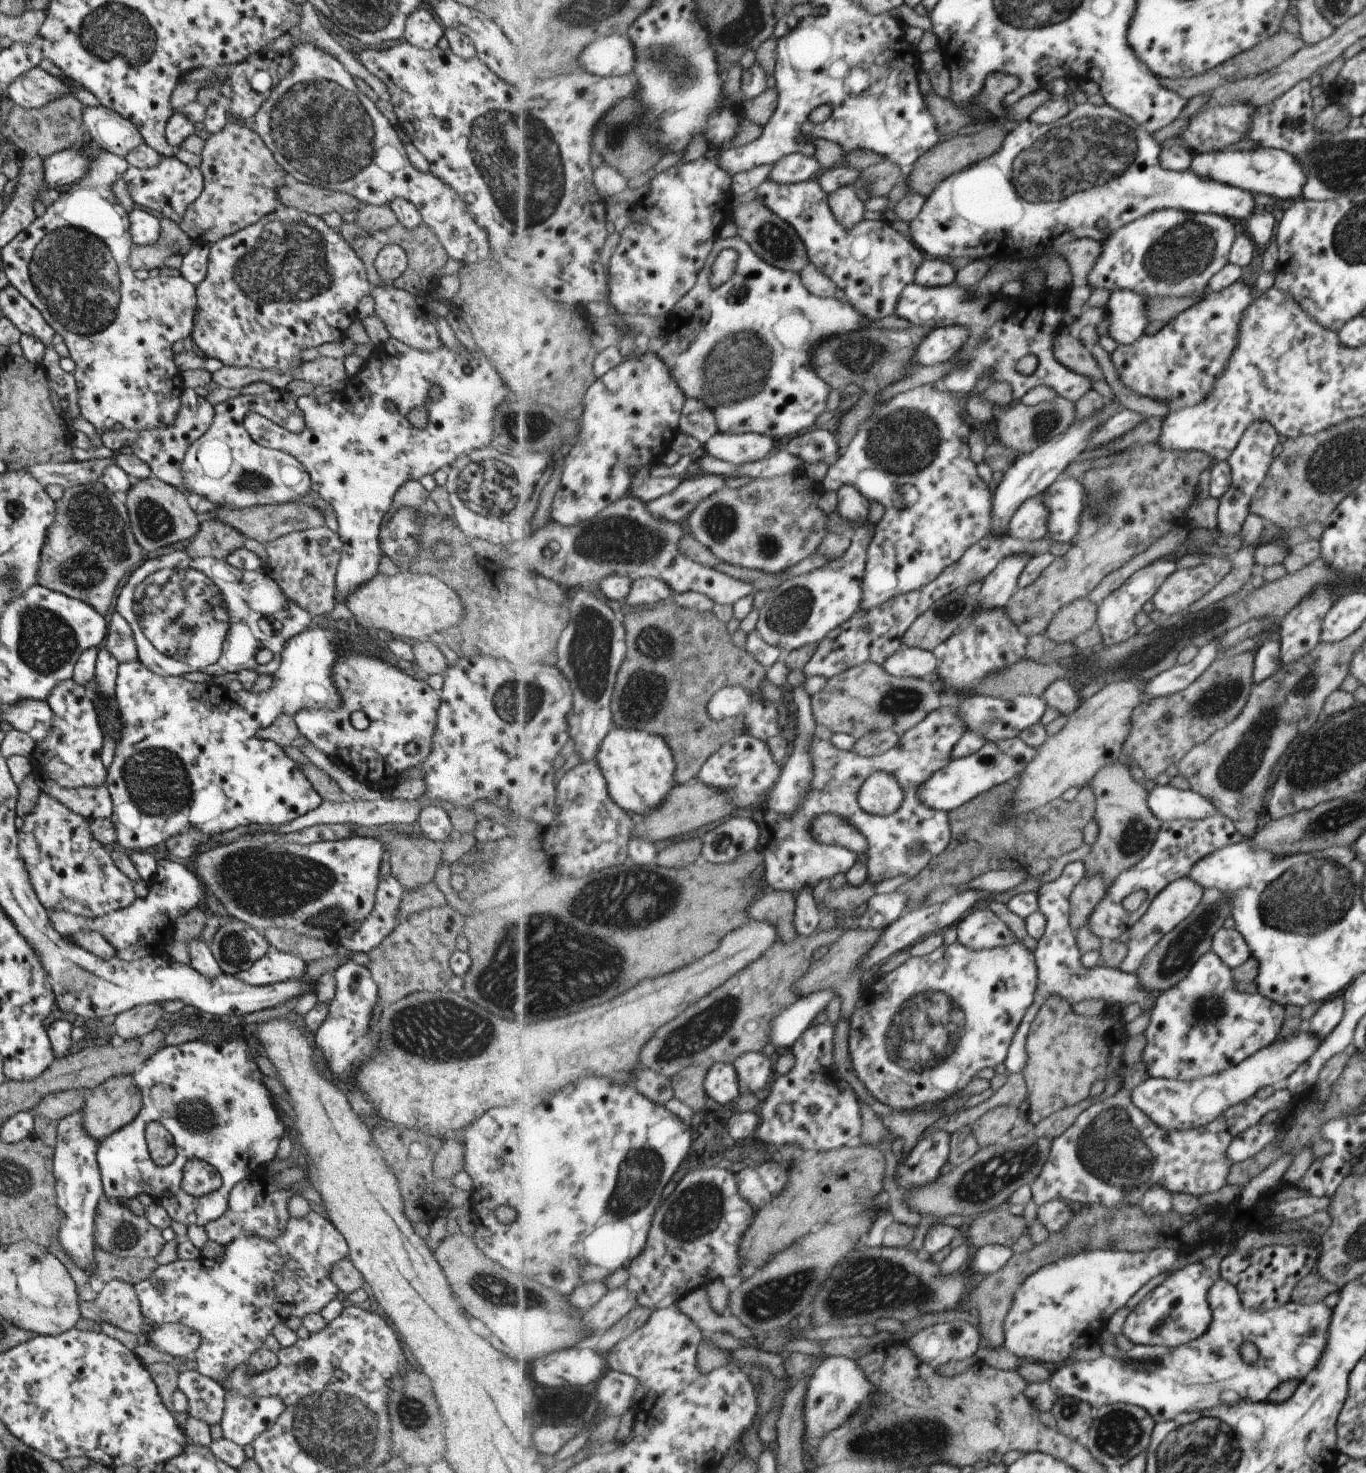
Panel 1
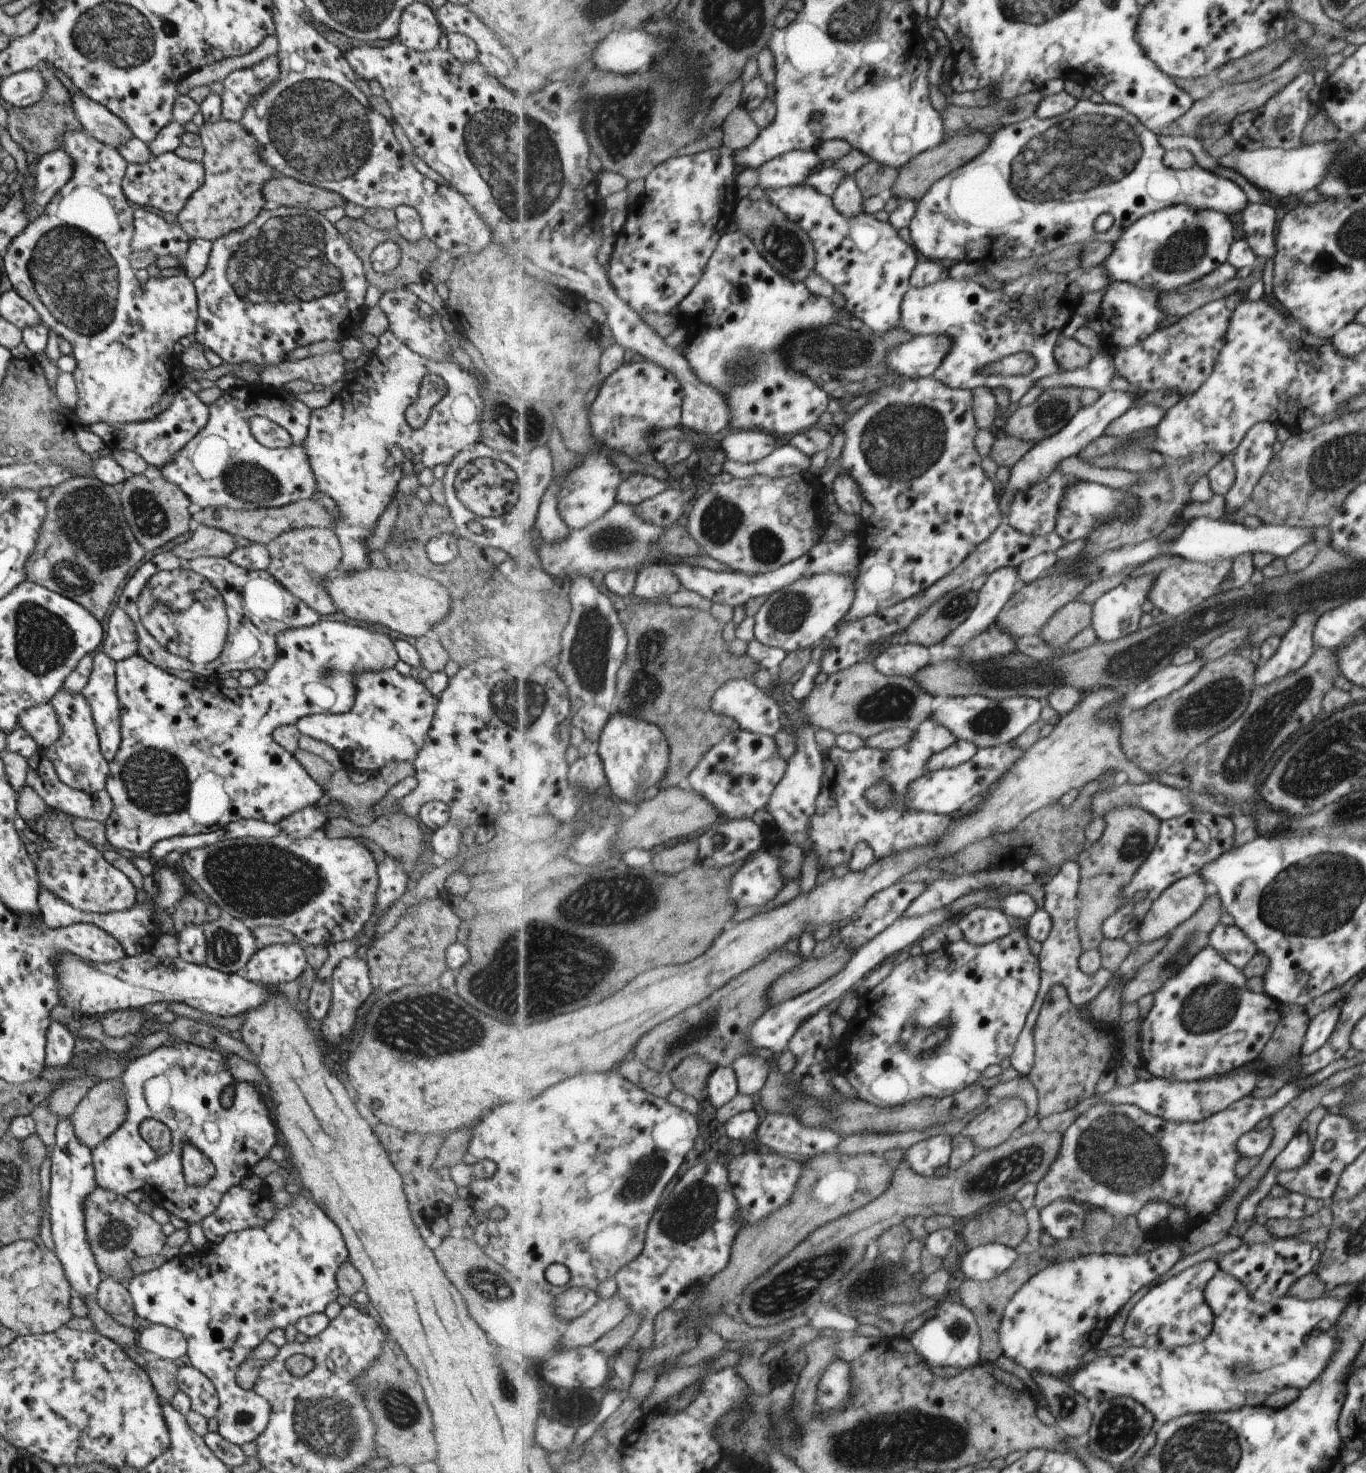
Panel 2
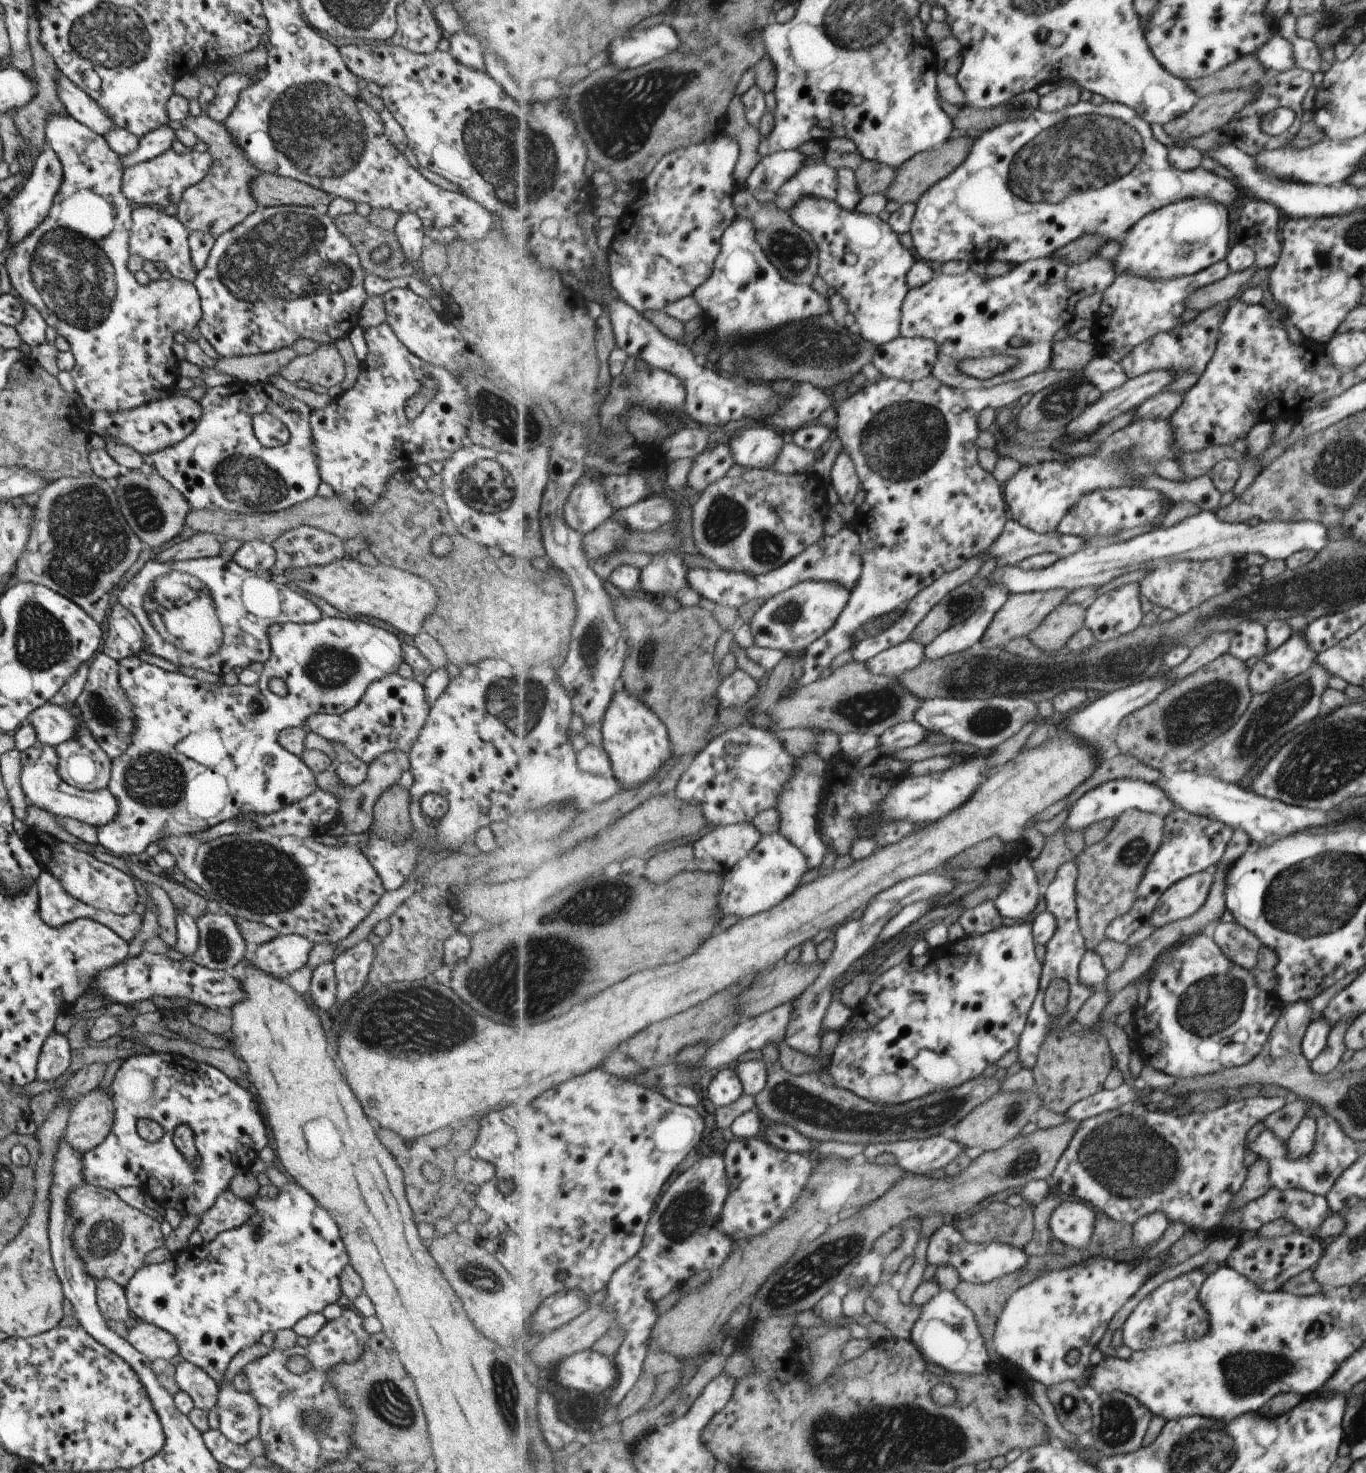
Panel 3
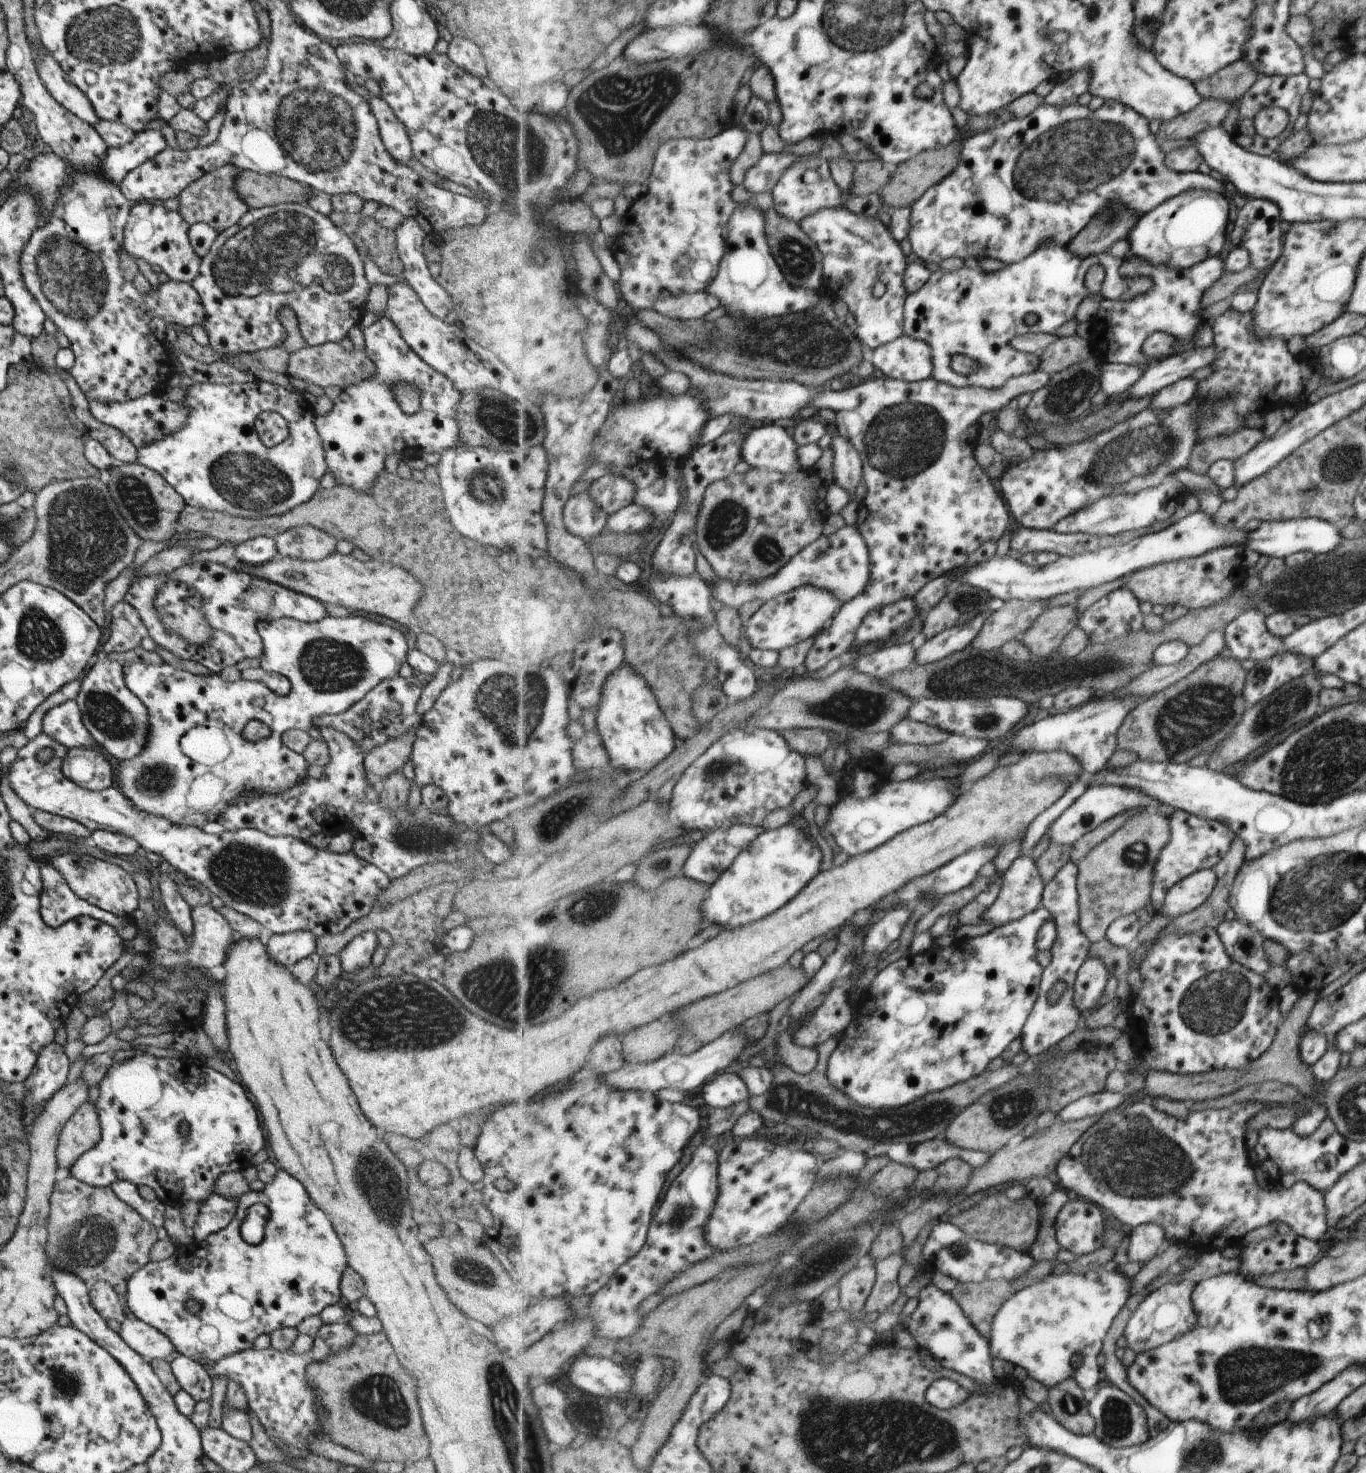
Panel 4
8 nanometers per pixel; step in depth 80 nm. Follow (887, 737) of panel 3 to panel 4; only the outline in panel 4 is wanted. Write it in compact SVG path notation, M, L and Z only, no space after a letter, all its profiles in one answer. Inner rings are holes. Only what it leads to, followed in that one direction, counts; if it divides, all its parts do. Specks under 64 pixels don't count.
M909 717L890 730L892 742L896 744L937 744L947 740L950 734L953 732L947 733Z

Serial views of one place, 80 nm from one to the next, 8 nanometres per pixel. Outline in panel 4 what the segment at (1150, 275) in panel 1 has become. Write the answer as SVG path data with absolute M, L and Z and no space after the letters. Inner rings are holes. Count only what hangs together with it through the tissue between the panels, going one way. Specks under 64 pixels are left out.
M1189 189L1165 201L1161 206L1139 218L1128 239L1130 256L1139 257L1155 267L1184 269L1219 254L1225 246L1227 226L1225 198L1205 189Z

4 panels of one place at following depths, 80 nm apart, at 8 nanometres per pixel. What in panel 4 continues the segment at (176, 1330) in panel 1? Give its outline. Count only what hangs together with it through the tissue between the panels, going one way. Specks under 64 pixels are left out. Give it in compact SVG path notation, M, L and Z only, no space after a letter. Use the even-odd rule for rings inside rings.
M126 1316L117 1334L131 1350L146 1361L163 1360L174 1350L171 1341L164 1334L136 1318Z

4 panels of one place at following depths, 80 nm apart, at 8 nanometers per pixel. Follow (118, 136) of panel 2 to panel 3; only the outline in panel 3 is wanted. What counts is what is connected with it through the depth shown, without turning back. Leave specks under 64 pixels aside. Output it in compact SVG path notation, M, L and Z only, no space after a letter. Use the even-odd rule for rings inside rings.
M60 74L56 87L59 100L73 120L102 137L114 128L115 124L109 115L69 79Z

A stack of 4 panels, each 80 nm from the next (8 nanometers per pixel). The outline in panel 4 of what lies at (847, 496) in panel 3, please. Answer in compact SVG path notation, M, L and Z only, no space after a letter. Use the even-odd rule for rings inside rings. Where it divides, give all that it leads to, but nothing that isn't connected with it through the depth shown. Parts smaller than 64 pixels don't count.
M839 432L833 437L831 446L835 449L833 465L835 483L853 495L855 488L864 480L861 455L851 441L843 438Z

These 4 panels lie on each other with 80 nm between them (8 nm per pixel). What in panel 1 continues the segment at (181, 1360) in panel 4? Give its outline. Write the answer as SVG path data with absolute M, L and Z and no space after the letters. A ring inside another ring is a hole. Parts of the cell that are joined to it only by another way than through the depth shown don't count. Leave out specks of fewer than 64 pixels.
M185 1371L178 1374L177 1388L185 1395L188 1407L186 1412L189 1416L202 1420L208 1427L217 1425L224 1411L224 1390L219 1383L199 1374L197 1371Z

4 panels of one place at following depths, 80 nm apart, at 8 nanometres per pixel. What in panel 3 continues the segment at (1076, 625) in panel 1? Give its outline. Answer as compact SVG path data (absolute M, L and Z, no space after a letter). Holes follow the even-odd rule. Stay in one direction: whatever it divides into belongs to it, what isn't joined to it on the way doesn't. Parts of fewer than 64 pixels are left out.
M1063 603L1029 638L1044 651L1061 650L1069 639L1086 626L1087 608L1081 603Z

